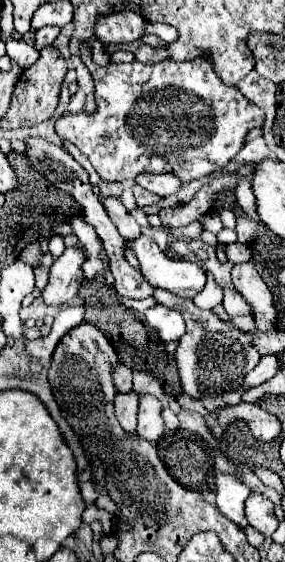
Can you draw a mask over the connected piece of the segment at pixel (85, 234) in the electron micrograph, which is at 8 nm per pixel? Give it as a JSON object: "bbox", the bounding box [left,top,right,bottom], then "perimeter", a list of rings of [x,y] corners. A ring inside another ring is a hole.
{"bbox":[71,216,107,280],"perimeter":[[[83,216],[71,218],[71,228],[73,228],[75,236],[79,238],[79,242],[81,242],[81,244],[87,248],[87,252],[89,252],[89,258],[87,258],[85,264],[83,264],[85,278],[89,280],[89,278],[93,278],[95,274],[101,274],[101,276],[103,276],[103,274],[107,272],[107,268],[105,268],[105,262],[103,262],[103,258],[101,258],[103,246],[101,246],[101,240],[99,240],[95,228],[89,226],[89,222],[85,222]],[[91,264],[95,264],[95,266],[101,266],[101,264],[103,264],[103,268],[91,268]]]}

